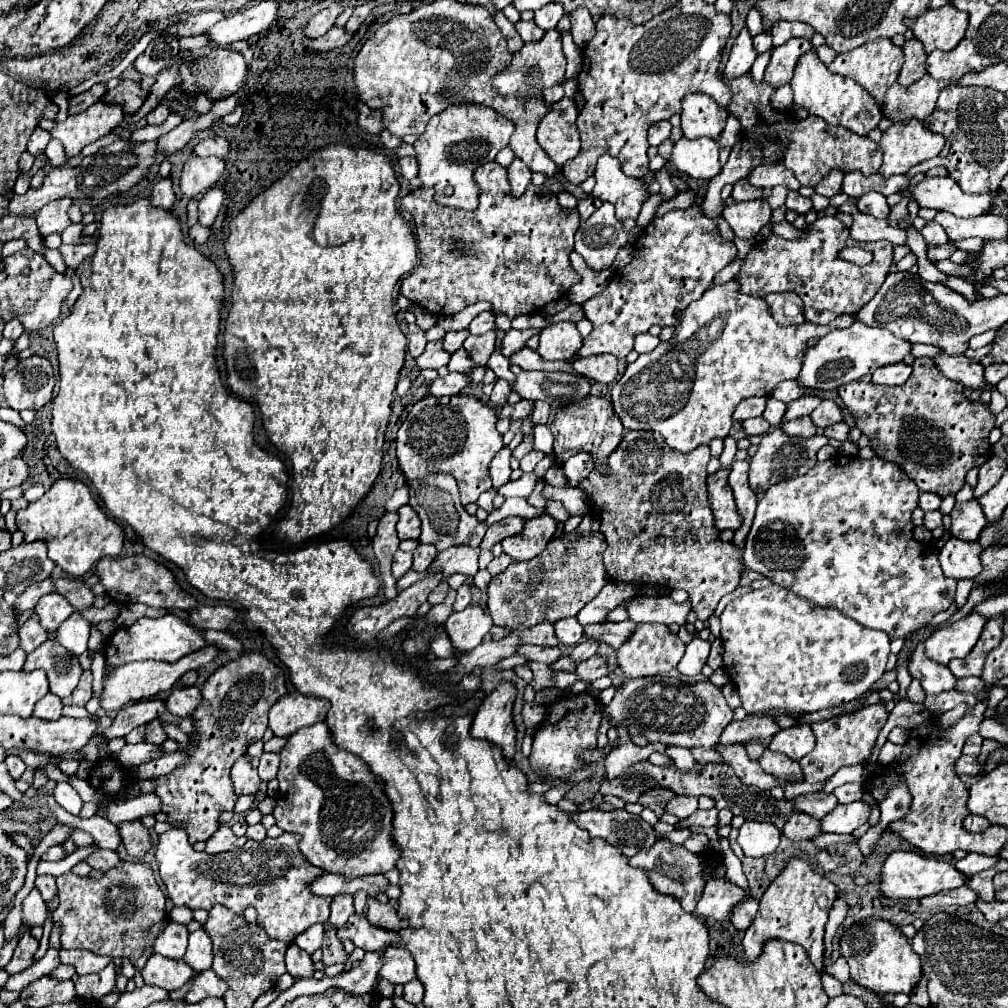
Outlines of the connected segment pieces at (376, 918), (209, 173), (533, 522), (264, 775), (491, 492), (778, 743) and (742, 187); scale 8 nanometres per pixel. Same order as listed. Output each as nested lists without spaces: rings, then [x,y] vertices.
[[[374,897],[368,899],[366,919],[368,919],[372,925],[380,925],[380,927],[390,929],[390,931],[400,931],[400,929],[402,929],[402,923],[400,923],[400,917],[398,917],[396,909],[394,909],[390,903],[380,903],[380,901],[374,899]]]
[[[192,155],[180,175],[180,191],[186,197],[206,193],[224,173],[224,161],[218,157],[196,157]]]
[[[542,515],[530,519],[518,537],[504,539],[502,547],[512,557],[512,561],[526,561],[544,551],[548,541],[554,537],[554,531],[556,519],[552,519],[550,515]]]
[[[262,753],[260,765],[258,765],[260,779],[262,779],[262,781],[274,779],[276,773],[278,773],[278,765],[280,765],[280,755],[278,755],[278,753]]]
[[[492,487],[492,489],[488,489],[488,491],[484,491],[480,497],[478,497],[478,507],[480,509],[484,509],[484,511],[488,511],[488,513],[492,513],[494,511],[494,507],[492,507],[492,499],[494,499],[494,495],[496,495],[496,489]]]
[[[798,725],[798,727],[790,727],[790,729],[782,729],[778,731],[772,741],[770,741],[770,749],[772,751],[780,751],[786,757],[800,761],[806,753],[810,753],[814,749],[816,741],[812,735],[812,729],[808,725]]]
[[[738,181],[734,183],[734,193],[732,193],[734,201],[750,201],[750,199],[764,199],[766,191],[764,189],[756,189],[752,187],[748,181]]]

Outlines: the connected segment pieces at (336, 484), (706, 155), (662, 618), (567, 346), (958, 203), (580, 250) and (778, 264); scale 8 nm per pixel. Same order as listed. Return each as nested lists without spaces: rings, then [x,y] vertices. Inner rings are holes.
[[[330,143],[320,147],[306,159],[302,159],[298,165],[294,165],[286,175],[274,181],[258,197],[254,197],[230,221],[230,235],[224,245],[234,273],[234,289],[230,295],[232,305],[226,317],[223,334],[223,357],[228,371],[227,383],[231,392],[238,397],[244,400],[256,399],[270,441],[276,447],[280,447],[292,463],[292,505],[286,513],[286,519],[282,519],[276,525],[276,539],[286,547],[300,545],[320,533],[326,533],[342,519],[346,519],[350,511],[356,507],[356,503],[370,491],[372,483],[376,481],[382,469],[384,431],[388,425],[394,387],[398,381],[398,373],[404,365],[404,353],[406,353],[406,335],[400,331],[398,321],[394,317],[392,293],[400,277],[404,277],[418,265],[416,241],[412,237],[412,229],[406,223],[406,219],[400,217],[398,207],[394,207],[398,191],[400,191],[400,183],[394,175],[388,155],[370,149],[356,149],[346,143]]]
[[[682,137],[674,145],[672,165],[680,173],[684,173],[696,181],[700,181],[700,179],[708,181],[722,171],[722,165],[718,161],[718,147],[708,137],[698,137],[698,139]]]
[[[670,595],[664,597],[634,597],[626,601],[628,617],[636,623],[662,623],[662,625],[684,625],[692,609],[690,601],[674,603]]]
[[[562,321],[548,325],[540,333],[538,353],[548,361],[556,361],[556,359],[568,361],[578,353],[580,347],[582,347],[582,335],[578,333],[576,325],[570,321]]]
[[[926,177],[910,193],[912,201],[916,201],[920,207],[948,211],[956,217],[984,215],[990,209],[994,195],[996,193],[966,195],[950,177]]]
[[[602,203],[576,231],[576,253],[592,271],[612,267],[612,261],[622,245],[630,243],[630,235],[614,215],[612,203]]]
[[[818,217],[814,223],[806,227],[806,233],[798,239],[786,241],[778,235],[770,235],[760,241],[746,257],[740,271],[734,275],[734,281],[740,283],[742,293],[752,297],[766,297],[768,293],[794,291],[804,301],[804,319],[810,323],[826,325],[834,321],[842,313],[858,313],[862,305],[866,305],[876,291],[880,289],[886,273],[892,263],[892,243],[876,241],[876,243],[858,243],[850,237],[848,227],[836,217]],[[844,247],[862,247],[874,255],[872,263],[866,267],[858,267],[854,263],[842,261],[838,253]]]

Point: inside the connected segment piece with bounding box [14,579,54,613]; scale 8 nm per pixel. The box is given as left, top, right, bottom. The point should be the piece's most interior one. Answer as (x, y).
(27, 601)

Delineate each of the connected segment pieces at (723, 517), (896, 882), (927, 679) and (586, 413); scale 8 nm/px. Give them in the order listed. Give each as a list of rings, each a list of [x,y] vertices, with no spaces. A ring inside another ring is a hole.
[[[720,469],[718,473],[708,477],[708,493],[710,493],[710,507],[716,517],[716,527],[720,531],[738,529],[742,525],[742,515],[734,503],[732,489],[728,485],[728,469]]]
[[[894,851],[888,855],[888,859],[882,865],[880,871],[880,891],[886,897],[892,899],[922,899],[928,895],[936,895],[946,889],[956,889],[966,883],[966,877],[954,869],[948,861],[942,859],[932,859],[924,857],[920,853],[910,853],[910,851]]]
[[[924,639],[914,647],[910,663],[908,663],[908,671],[914,679],[918,679],[922,683],[922,689],[926,693],[950,691],[950,689],[954,689],[954,683],[956,683],[956,677],[950,673],[950,669],[946,665],[938,665],[926,657]]]
[[[588,395],[582,401],[570,405],[566,411],[568,411],[568,427],[564,427],[564,423],[562,423],[562,417],[566,415],[564,411],[558,413],[556,419],[550,423],[554,427],[552,435],[554,435],[554,457],[556,457],[556,465],[560,467],[574,453],[584,451],[584,453],[590,453],[594,457],[594,471],[610,471],[608,457],[610,457],[610,453],[614,453],[614,449],[620,445],[620,441],[624,437],[624,427],[620,423],[618,415],[612,409],[612,403],[608,399],[604,399],[604,397]]]

